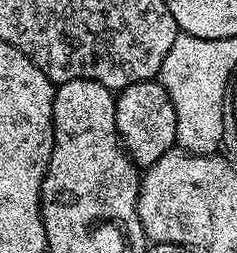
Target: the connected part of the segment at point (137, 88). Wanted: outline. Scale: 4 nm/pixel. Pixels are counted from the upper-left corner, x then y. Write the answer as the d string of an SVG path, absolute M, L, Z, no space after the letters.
M150 80L131 84L126 90L120 91L116 95L115 104L115 124L117 125L117 135L121 137L121 145L129 154L129 158L138 168L144 168L155 164L159 156L163 156L167 151L174 149L177 141L175 132L175 104L171 104L171 96L167 96L167 88L163 88L160 81Z

